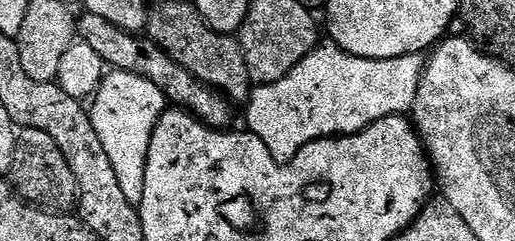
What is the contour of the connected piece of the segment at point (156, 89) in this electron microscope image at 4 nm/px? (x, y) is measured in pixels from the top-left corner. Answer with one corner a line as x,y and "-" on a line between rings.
112,69
95,91
91,104
91,123
111,161
121,190
132,203
138,203
145,188
147,153
151,147
151,137
159,118
168,109
168,99
163,89
145,76
128,70

